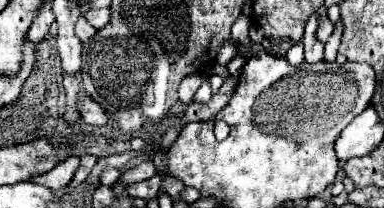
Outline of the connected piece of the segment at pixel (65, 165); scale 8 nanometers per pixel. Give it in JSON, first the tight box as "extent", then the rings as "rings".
{"extent":[31,156,79,190],"rings":[[[71,156],[71,158],[63,160],[61,164],[57,164],[51,172],[31,178],[31,182],[41,184],[41,186],[51,188],[51,190],[59,190],[59,188],[63,188],[63,186],[67,186],[71,182],[71,176],[75,174],[77,168],[79,168],[79,158]]]}

